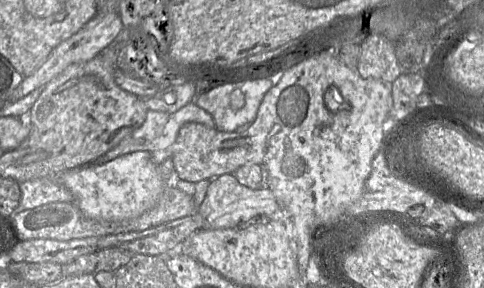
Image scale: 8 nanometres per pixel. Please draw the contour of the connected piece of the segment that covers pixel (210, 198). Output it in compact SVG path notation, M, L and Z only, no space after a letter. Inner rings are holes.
M261 167L262 169L262 181L260 183L260 189L251 189L247 186L244 186L238 182L238 180L235 178L234 174L232 173L226 173L222 174L214 179L204 179L204 180L210 180L209 187L207 189L206 195L204 200L202 201L201 205L197 208L197 212L203 217L203 227L201 229L207 229L207 230L214 230L214 229L227 229L227 228L234 228L237 227L240 222L246 222L250 218L254 216L259 216L259 215L267 215L270 216L272 215L277 209L280 208L280 205L274 196L273 192L269 189L269 174L267 172L267 169L265 167Z

